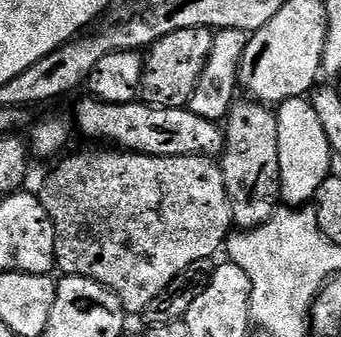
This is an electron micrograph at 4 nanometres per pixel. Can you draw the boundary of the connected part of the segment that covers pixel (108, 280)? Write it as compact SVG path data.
M111 150L115 152L91 152L88 156L71 156L60 159L55 169L43 180L39 197L54 226L54 252L56 269L66 276L85 276L104 284L123 303L124 313L141 314L157 298L157 294L167 292L171 283L189 266L210 261L215 251L224 247L229 233L233 228L231 203L225 190L223 169L214 159L208 156L145 156L141 152Z

